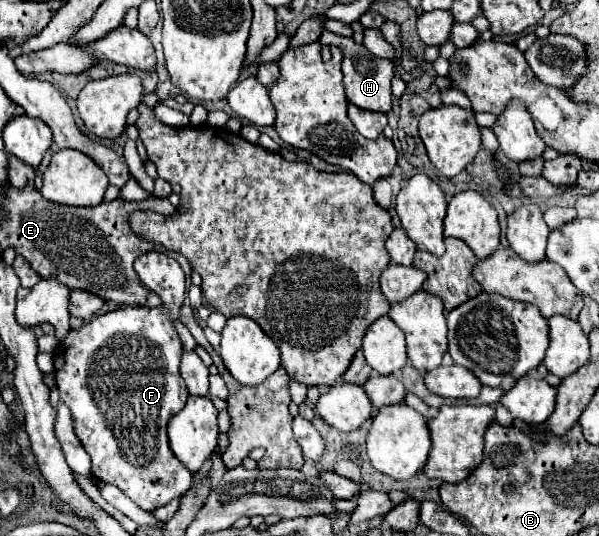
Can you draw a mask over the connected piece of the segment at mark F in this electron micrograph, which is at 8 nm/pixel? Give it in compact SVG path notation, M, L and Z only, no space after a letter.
M149 251L149 253L143 253L139 259L136 259L134 263L134 269L138 273L139 278L148 289L156 293L163 301L161 307L123 307L123 309L117 309L117 311L109 311L105 315L99 315L91 321L87 321L81 329L77 331L69 331L67 339L59 343L57 351L53 353L53 361L55 361L55 381L57 381L57 389L59 389L59 395L61 395L61 401L69 407L71 415L73 415L73 427L75 427L75 435L79 437L83 449L87 451L87 455L91 457L91 473L95 479L103 481L103 483L111 483L111 485L117 485L131 501L135 501L141 509L145 511L155 511L163 505L167 505L171 499L175 497L181 497L189 485L191 485L191 471L181 465L175 455L171 453L169 449L169 443L167 443L167 423L169 419L179 413L185 403L187 403L187 397L189 397L189 391L185 387L185 381L179 373L179 363L181 363L181 355L183 355L183 349L181 349L181 339L177 335L177 329L175 329L175 321L179 319L179 308L183 304L186 296L186 278L181 265L169 257L167 253L159 253L159 251Z

